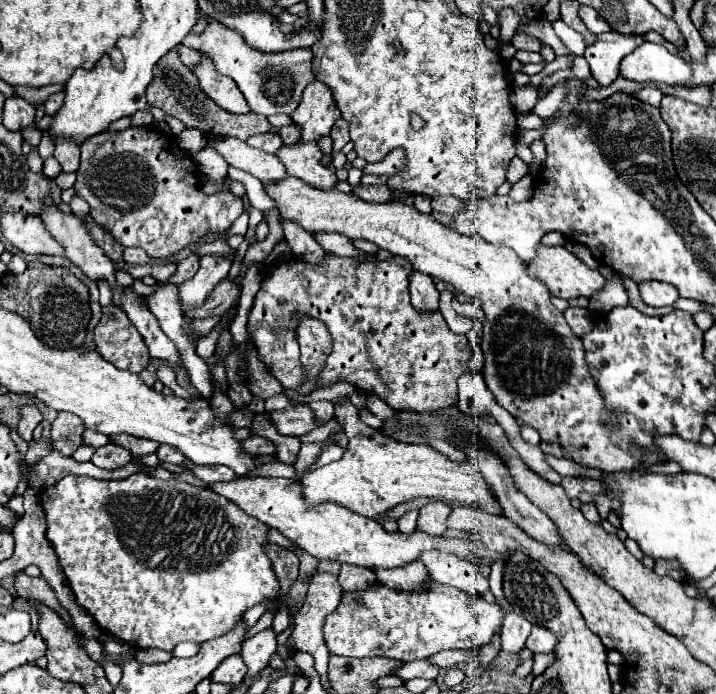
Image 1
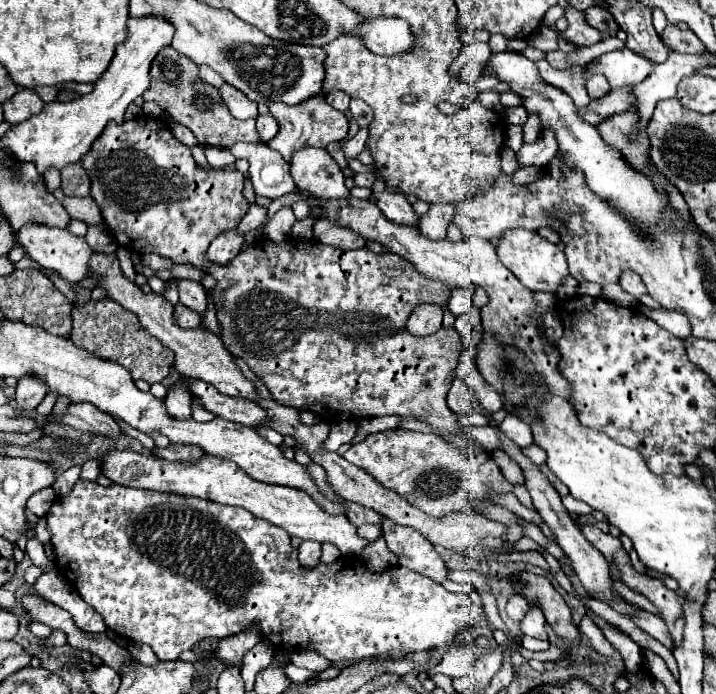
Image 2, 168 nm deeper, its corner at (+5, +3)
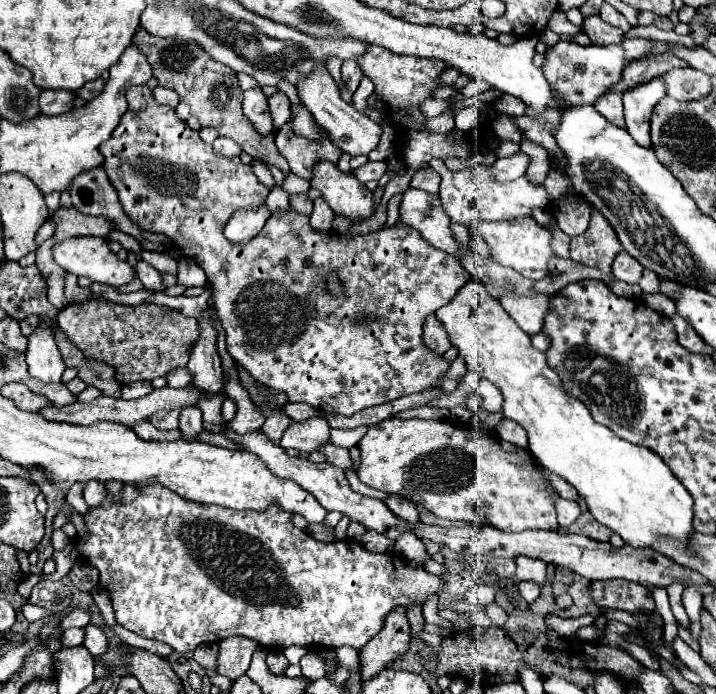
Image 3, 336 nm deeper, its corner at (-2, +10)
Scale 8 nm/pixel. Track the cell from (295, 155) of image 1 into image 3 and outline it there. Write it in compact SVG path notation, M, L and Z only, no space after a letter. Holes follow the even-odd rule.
M329 161L315 165L315 177L311 179L311 187L319 189L329 207L347 217L351 223L359 219L367 219L375 211L373 193L355 179L355 175L347 175L331 165Z

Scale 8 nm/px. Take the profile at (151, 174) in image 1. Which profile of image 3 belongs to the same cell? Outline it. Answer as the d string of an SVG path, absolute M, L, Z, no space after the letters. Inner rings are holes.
M135 85L131 89L127 89L127 111L123 113L121 117L121 123L117 125L117 129L113 131L111 139L107 143L101 145L101 153L105 157L105 165L103 169L107 171L109 175L109 181L113 183L113 187L117 189L119 193L119 199L121 199L121 205L125 209L125 213L145 231L153 231L153 233L165 233L167 237L171 237L173 245L189 259L193 259L207 275L207 279L211 281L213 285L213 299L215 299L215 307L217 307L217 313L219 313L219 319L223 323L223 329L227 333L227 351L229 355L239 363L239 365L247 365L247 371L261 383L261 385L267 385L267 387L273 387L273 389L279 389L279 391L285 391L289 401L291 403L309 403L313 407L321 407L319 411L323 413L339 413L339 415L345 415L345 417L351 417L353 413L357 411L363 411L365 407L375 407L375 405L381 405L381 403L387 403L387 401L393 401L393 399L399 399L403 395L409 395L409 393L419 393L427 387L431 387L441 375L445 375L445 371L449 369L449 363L443 359L443 357L435 357L433 353L427 353L423 349L423 339L421 339L421 333L423 333L423 323L427 319L427 315L435 313L435 309L447 305L447 301L451 301L451 297L455 297L455 293L463 287L463 283L467 283L471 279L471 275L467 273L467 269L463 269L463 265L427 245L427 241L423 241L423 237L419 235L419 231L411 229L409 225L397 221L393 227L385 227L377 233L369 233L369 235L357 235L357 237L349 237L345 239L343 235L337 235L337 233L321 233L321 231L315 231L311 225L309 225L309 217L307 215L301 215L297 213L295 209L291 211L275 211L267 225L247 243L231 243L229 239L225 239L223 235L223 227L225 223L229 221L229 217L233 215L233 211L237 209L243 209L243 207L259 207L265 203L267 195L269 195L269 187L265 187L263 183L257 181L255 173L251 171L251 165L245 165L241 163L239 157L223 157L223 155L217 155L213 151L211 145L207 145L197 131L191 131L189 125L179 119L179 115L171 109L171 107L165 107L165 105L159 105L155 103L153 99L153 91L147 87L147 85ZM331 271L337 271L339 273L339 279L341 279L341 285L345 289L345 297L343 299L337 299L333 297L329 291L325 291L325 279Z

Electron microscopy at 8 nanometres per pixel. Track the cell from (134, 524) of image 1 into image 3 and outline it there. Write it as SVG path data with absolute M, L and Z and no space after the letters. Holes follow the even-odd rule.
M123 487L123 499L115 503L109 495L105 495L101 507L91 509L89 515L85 515L85 523L89 527L89 535L85 539L77 537L77 549L85 561L89 561L93 567L101 573L101 585L105 585L111 593L113 609L115 609L115 621L147 639L155 639L161 643L167 643L177 653L191 653L195 647L203 643L217 643L227 637L245 637L253 639L255 643L267 647L267 649L285 649L289 645L303 645L303 647L341 647L351 645L353 649L361 649L367 645L383 627L383 621L387 613L397 607L405 605L411 607L415 603L425 603L429 595L437 595L437 591L443 587L443 581L437 575L427 573L425 569L413 569L407 565L401 557L385 555L385 553L371 553L357 541L335 541L335 543L319 543L311 539L305 531L297 529L291 521L291 513L281 509L277 503L271 503L265 511L247 511L239 513L233 509L219 509L219 505L199 505L197 501L187 501L183 497L175 497L175 493L167 489L127 489Z

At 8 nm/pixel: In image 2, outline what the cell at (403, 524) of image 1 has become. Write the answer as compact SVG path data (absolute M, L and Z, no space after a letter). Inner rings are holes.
M392 520L382 522L382 534L388 548L398 554L400 566L406 566L414 572L420 572L434 582L448 580L448 566L434 550L432 542L428 542L420 532L412 528L402 528L400 524L392 524Z

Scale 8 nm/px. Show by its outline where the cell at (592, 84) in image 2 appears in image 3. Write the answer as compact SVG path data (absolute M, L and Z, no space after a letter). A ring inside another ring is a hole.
M603 93L599 101L595 103L595 109L613 125L625 127L623 121L623 105L621 105L621 95L619 93Z

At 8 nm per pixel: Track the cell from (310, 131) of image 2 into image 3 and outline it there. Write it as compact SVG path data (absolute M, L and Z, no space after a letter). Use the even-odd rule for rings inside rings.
M285 123L277 131L275 145L277 145L279 153L289 161L291 171L303 179L313 179L315 163L319 163L319 161L337 163L341 157L341 149L335 149L335 145L331 145L329 137L325 137L321 141L309 141L309 139L297 137L289 129L289 123Z

